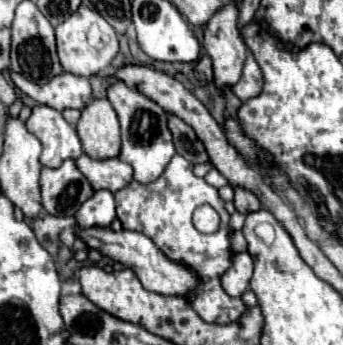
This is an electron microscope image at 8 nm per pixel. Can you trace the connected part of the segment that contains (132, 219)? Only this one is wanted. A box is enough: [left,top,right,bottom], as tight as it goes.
[116,155,232,289]

